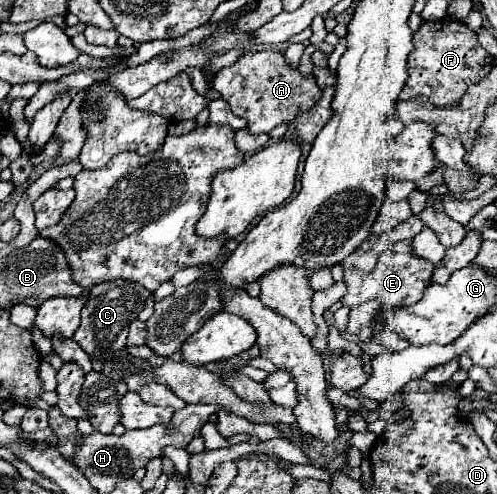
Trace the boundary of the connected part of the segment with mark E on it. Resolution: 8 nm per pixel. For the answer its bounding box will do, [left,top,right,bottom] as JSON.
[341,240,433,332]

